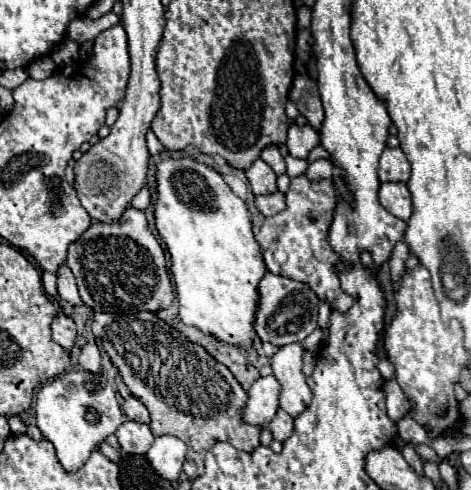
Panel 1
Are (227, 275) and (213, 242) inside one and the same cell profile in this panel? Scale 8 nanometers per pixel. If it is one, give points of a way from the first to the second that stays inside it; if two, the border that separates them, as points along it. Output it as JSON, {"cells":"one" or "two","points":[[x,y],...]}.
{"cells":"one","points":[[217,258]]}

